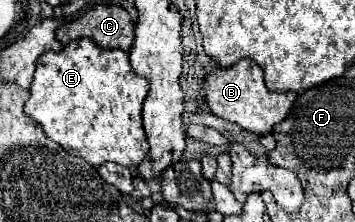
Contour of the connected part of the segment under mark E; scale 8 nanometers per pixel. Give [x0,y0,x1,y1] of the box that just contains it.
[26,37,150,167]

